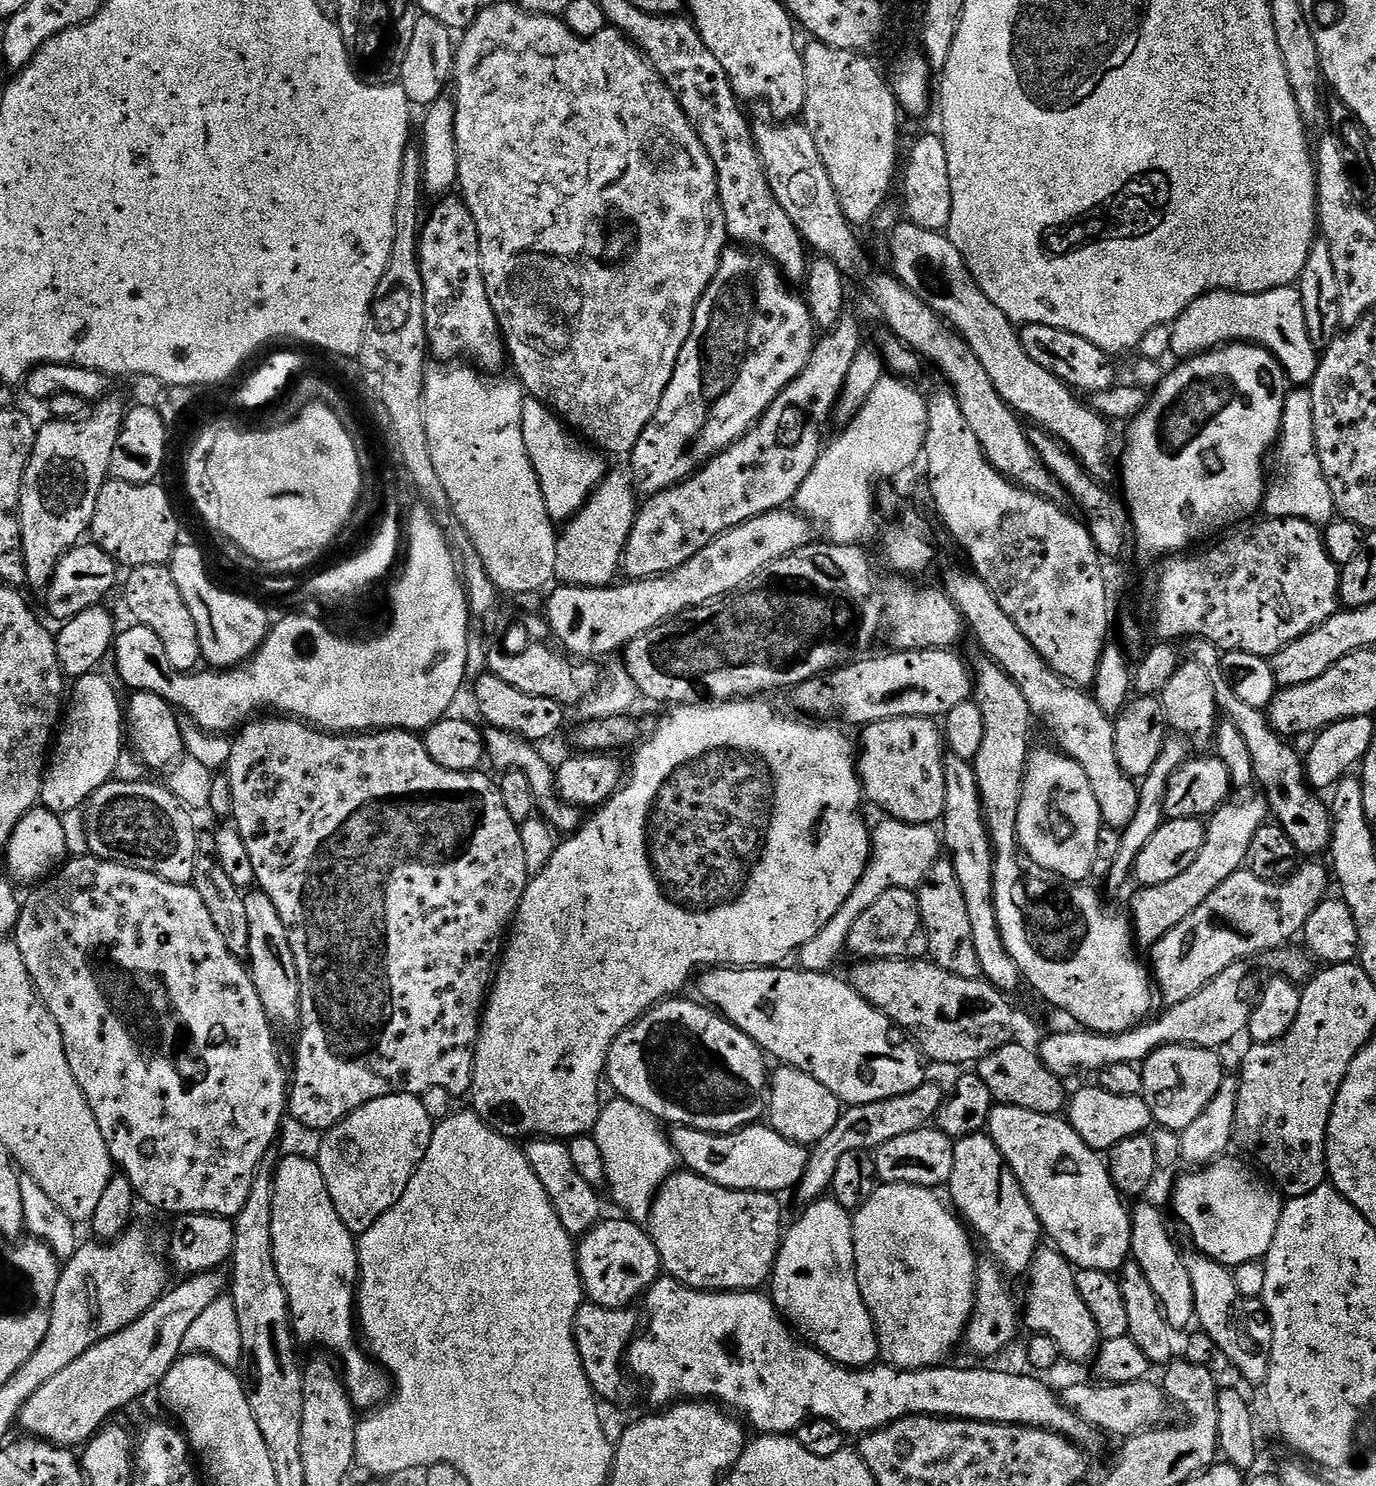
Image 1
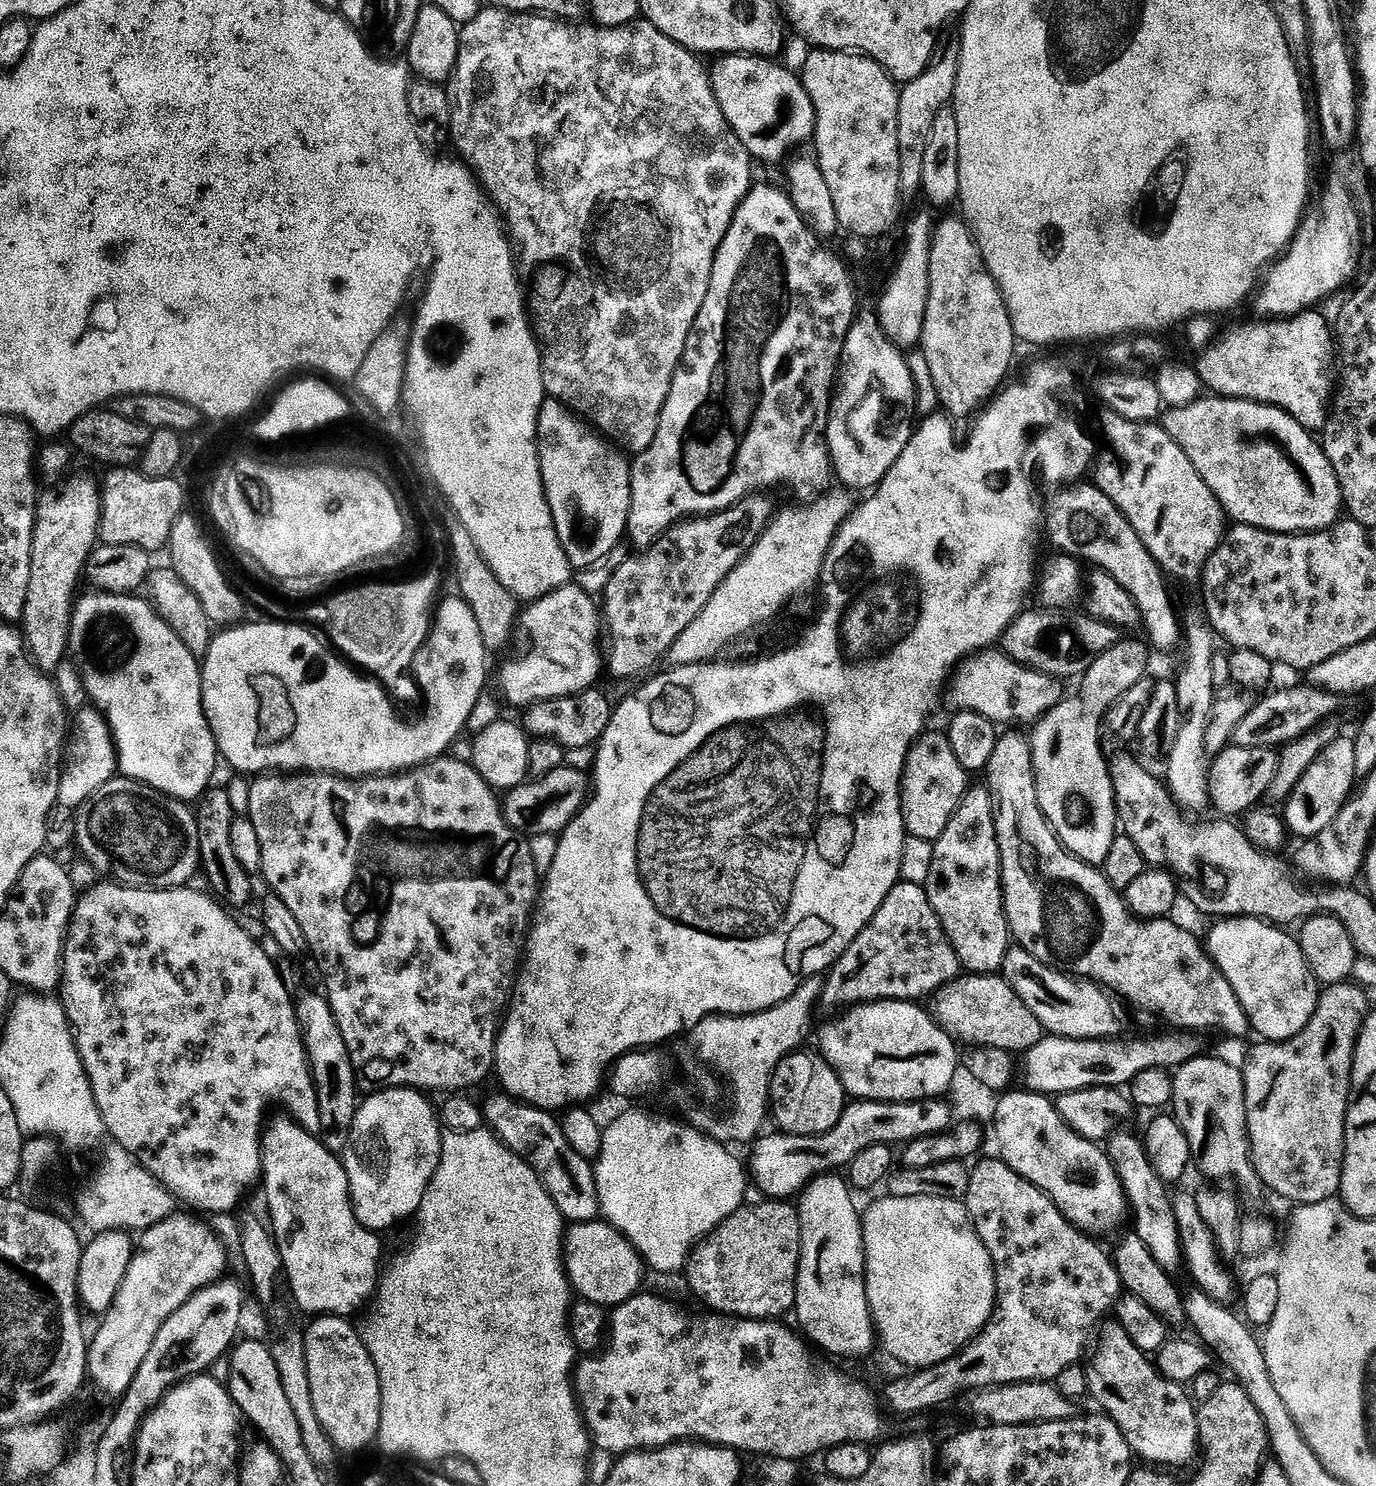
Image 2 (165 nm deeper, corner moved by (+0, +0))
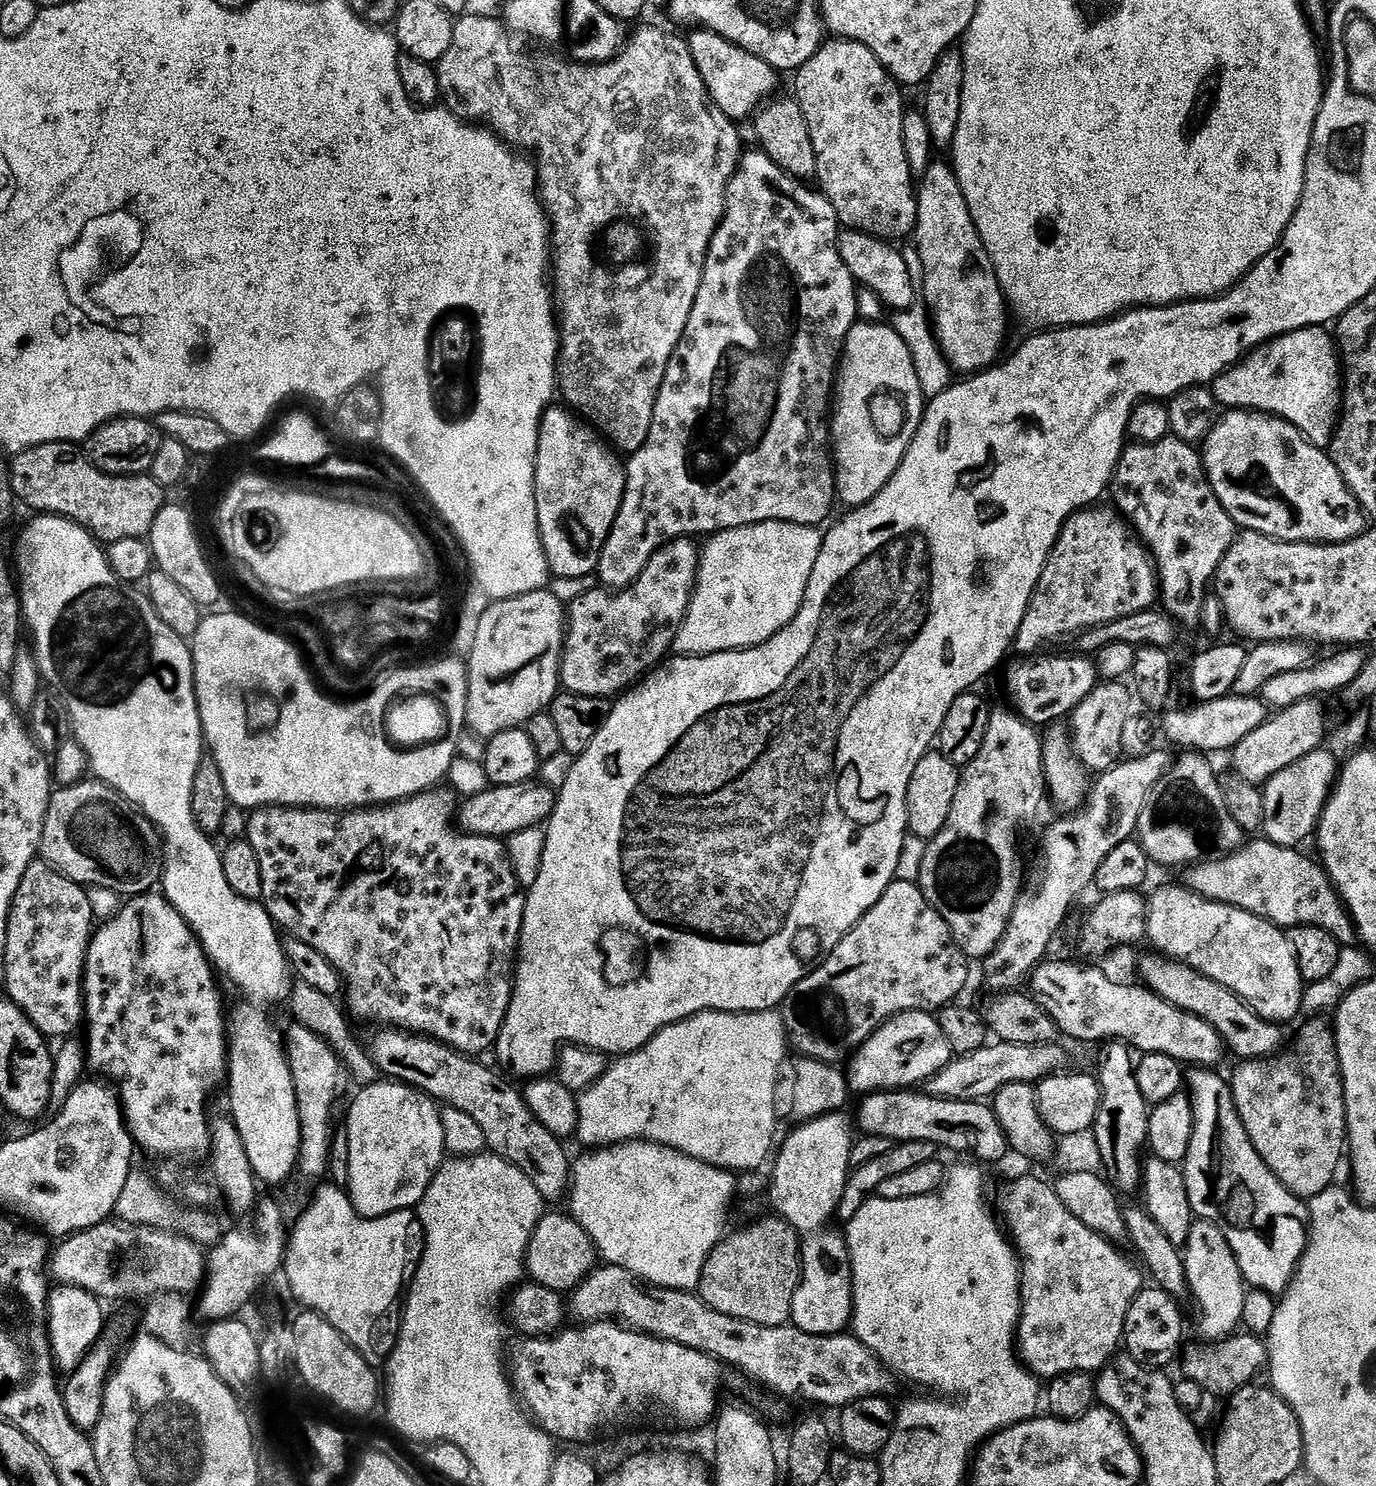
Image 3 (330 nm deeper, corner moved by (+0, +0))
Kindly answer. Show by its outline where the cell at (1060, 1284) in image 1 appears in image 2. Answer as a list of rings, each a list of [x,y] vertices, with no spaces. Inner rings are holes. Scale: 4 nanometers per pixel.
[[[1111,1322],[1100,1332],[1100,1356],[1096,1357],[1092,1362],[1092,1369],[1089,1367],[1086,1372],[1086,1388],[1090,1393],[1092,1391],[1092,1396],[1097,1400],[1098,1403],[1104,1404],[1103,1411],[1115,1422],[1115,1424],[1120,1427],[1121,1434],[1126,1438],[1126,1442],[1132,1447],[1133,1453],[1137,1457],[1141,1456],[1144,1462],[1151,1462],[1156,1466],[1170,1466],[1166,1464],[1184,1464],[1192,1455],[1195,1454],[1196,1448],[1198,1452],[1198,1428],[1194,1423],[1194,1412],[1188,1409],[1188,1400],[1184,1396],[1175,1396],[1172,1391],[1174,1391],[1174,1385],[1172,1381],[1168,1380],[1165,1376],[1160,1374],[1160,1369],[1157,1368],[1148,1357],[1143,1356],[1140,1351],[1142,1351],[1141,1345],[1137,1343],[1133,1337],[1129,1336],[1127,1332],[1124,1331],[1123,1327],[1119,1323]]]

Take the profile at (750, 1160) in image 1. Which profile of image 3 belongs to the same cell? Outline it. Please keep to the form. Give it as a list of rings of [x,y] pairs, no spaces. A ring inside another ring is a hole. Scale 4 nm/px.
[[[888,1090],[883,1094],[872,1094],[860,1108],[860,1120],[864,1123],[865,1133],[890,1138],[893,1142],[913,1140],[935,1144],[937,1149],[949,1148],[952,1152],[969,1152],[980,1160],[999,1161],[1008,1153],[1008,1139],[1004,1137],[1002,1126],[998,1122],[995,1111],[988,1108],[987,1103],[973,1102],[971,1100],[943,1100],[940,1096],[925,1094],[920,1090]]]

